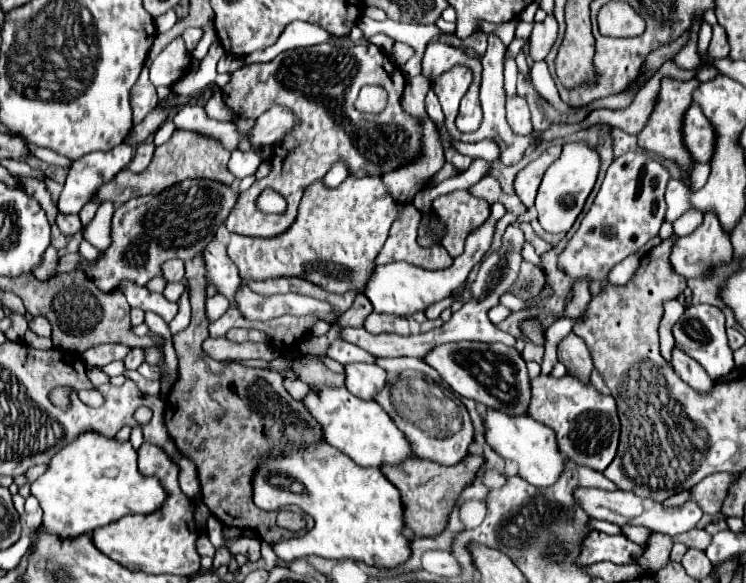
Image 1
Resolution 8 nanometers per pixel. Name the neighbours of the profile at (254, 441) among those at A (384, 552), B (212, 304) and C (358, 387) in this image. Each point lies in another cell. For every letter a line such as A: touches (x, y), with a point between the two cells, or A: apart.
A: touches (274, 453)
B: touches (206, 311)
C: apart

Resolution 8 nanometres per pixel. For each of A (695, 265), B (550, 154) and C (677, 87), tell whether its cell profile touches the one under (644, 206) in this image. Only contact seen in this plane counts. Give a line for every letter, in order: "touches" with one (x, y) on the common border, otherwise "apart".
A: apart
B: apart
C: touches (652, 154)

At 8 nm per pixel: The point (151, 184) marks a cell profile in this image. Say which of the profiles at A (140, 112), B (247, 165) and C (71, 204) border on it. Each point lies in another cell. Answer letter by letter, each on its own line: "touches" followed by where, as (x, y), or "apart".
A: apart
B: touches (229, 169)
C: touches (107, 181)

